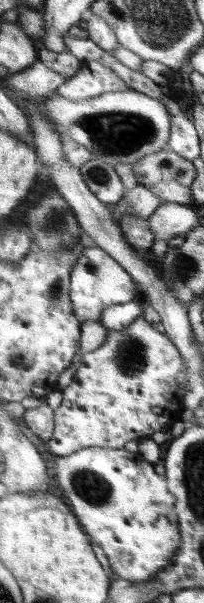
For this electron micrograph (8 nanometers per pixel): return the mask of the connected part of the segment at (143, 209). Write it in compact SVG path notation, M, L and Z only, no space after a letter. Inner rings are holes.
M138 184L130 192L122 198L122 201L115 203L114 215L117 217L118 210L122 214L123 212L132 212L137 217L148 219L152 216L158 206L162 204L161 197L153 194L153 191Z

